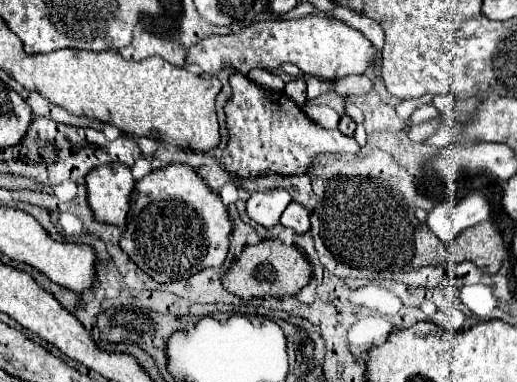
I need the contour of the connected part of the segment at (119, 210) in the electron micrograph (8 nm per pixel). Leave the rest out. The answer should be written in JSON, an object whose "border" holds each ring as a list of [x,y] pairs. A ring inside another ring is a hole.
{"border":[[[121,163],[91,169],[85,177],[85,189],[95,221],[123,225],[133,185],[135,179],[131,177],[131,169]]]}

